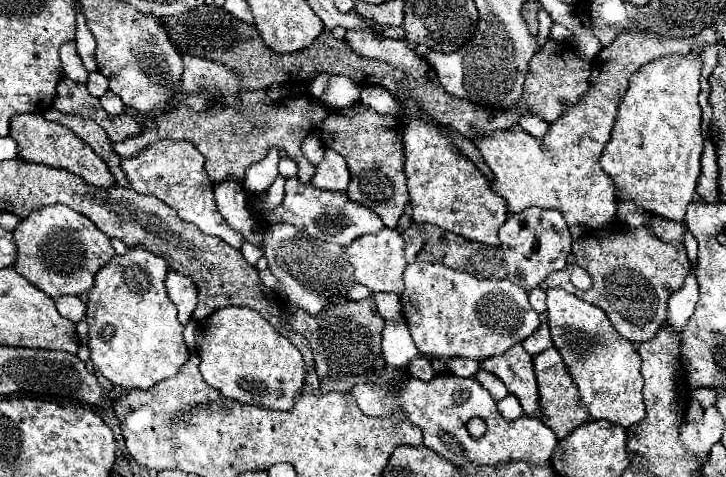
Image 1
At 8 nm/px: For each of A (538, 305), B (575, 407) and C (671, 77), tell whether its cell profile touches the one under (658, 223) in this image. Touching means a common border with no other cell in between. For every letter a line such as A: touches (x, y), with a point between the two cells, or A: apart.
A: apart
B: apart
C: touches (667, 218)

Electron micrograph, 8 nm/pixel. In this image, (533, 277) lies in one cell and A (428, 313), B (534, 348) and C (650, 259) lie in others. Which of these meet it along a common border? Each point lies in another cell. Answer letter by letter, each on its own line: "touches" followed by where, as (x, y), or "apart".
A: touches (517, 284)
B: apart
C: touches (554, 272)

